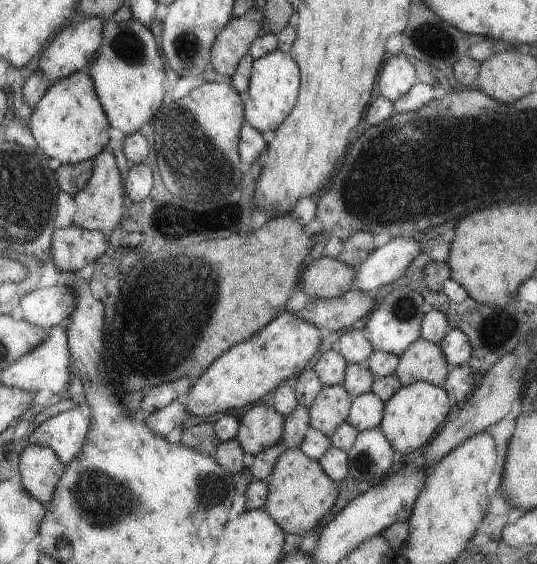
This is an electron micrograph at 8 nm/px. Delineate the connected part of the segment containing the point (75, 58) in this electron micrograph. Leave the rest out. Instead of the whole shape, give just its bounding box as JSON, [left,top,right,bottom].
[21,16,101,106]

